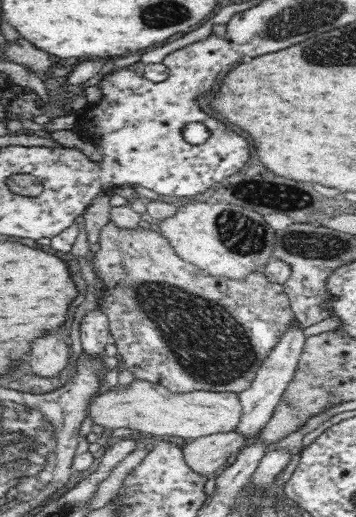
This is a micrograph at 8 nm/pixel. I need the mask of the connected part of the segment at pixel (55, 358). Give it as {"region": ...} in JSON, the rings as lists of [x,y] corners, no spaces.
{"region":[[[57,333],[35,339],[29,357],[31,373],[56,380],[57,375],[68,367],[69,353],[67,343]]]}

